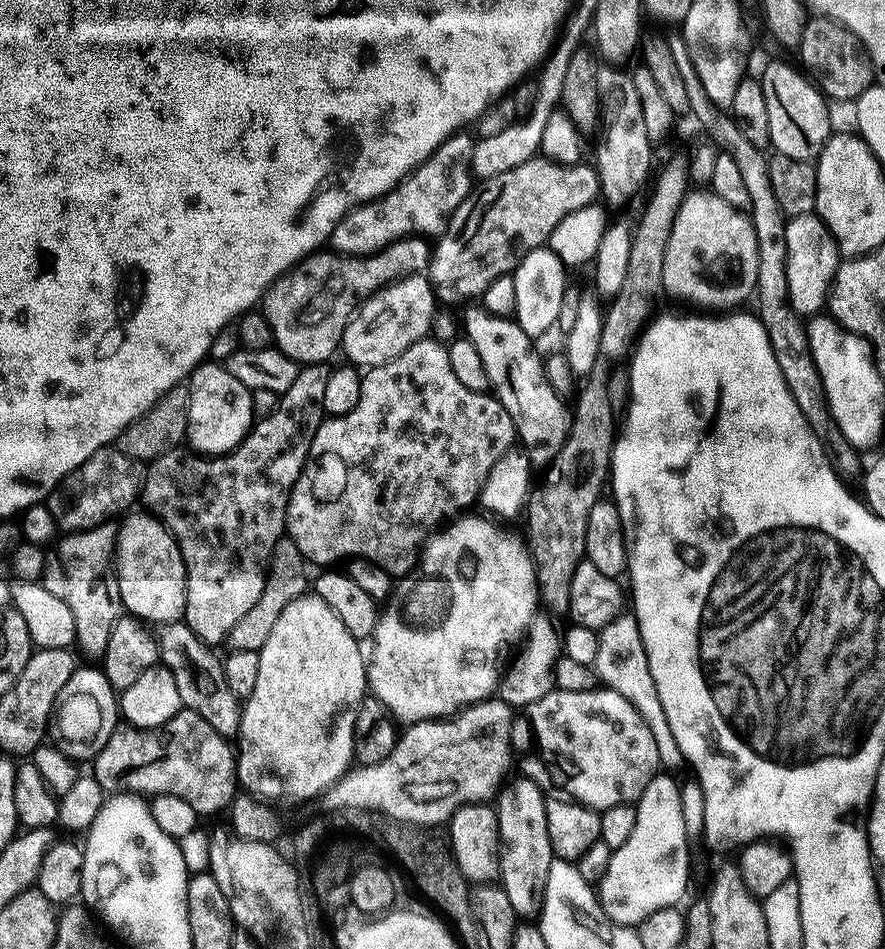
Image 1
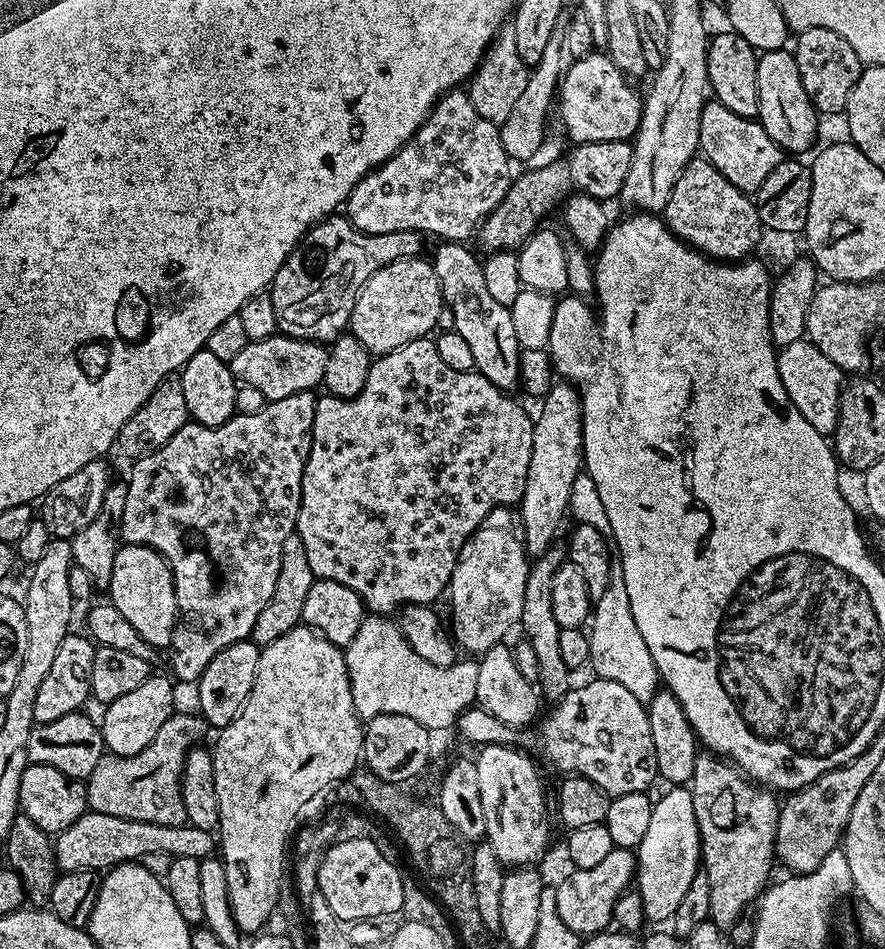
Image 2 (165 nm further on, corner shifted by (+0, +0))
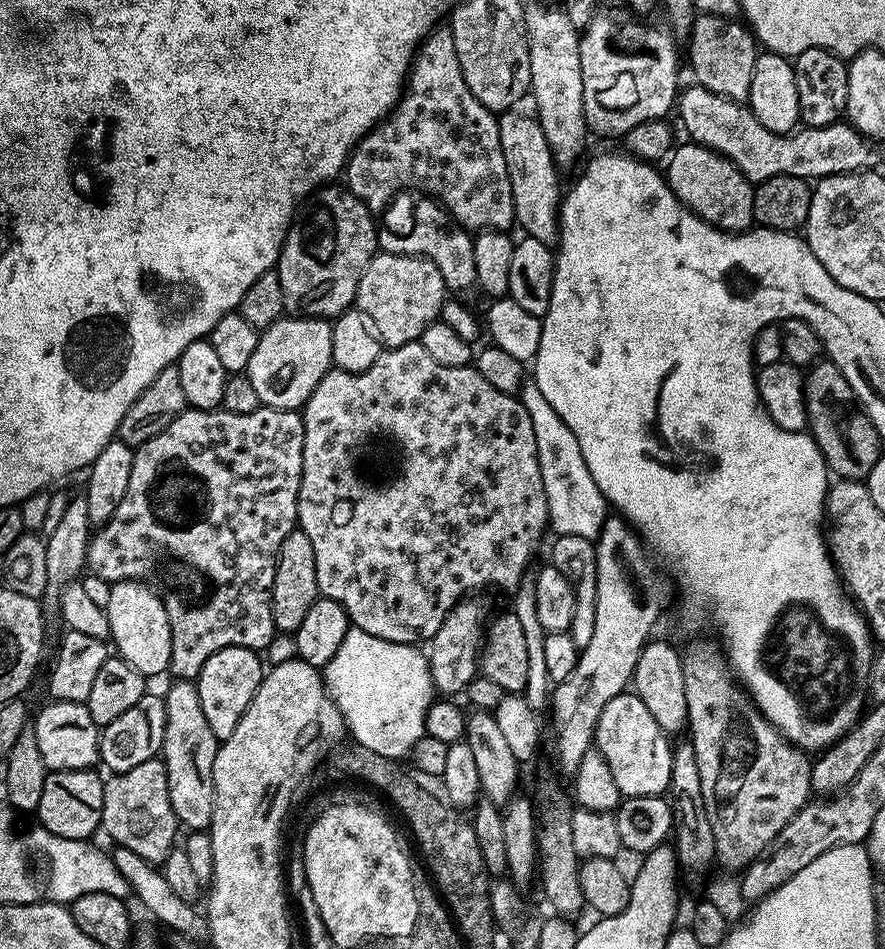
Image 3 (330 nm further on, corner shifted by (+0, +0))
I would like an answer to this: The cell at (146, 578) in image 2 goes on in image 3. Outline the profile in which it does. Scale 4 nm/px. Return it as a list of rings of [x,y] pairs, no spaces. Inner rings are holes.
[[[117,580],[112,584],[112,589],[110,590],[110,602],[106,609],[109,618],[109,637],[111,643],[114,645],[116,643],[116,648],[118,651],[119,659],[124,660],[128,663],[134,670],[138,670],[140,675],[145,678],[151,678],[151,676],[165,675],[168,672],[168,663],[170,662],[170,650],[172,649],[172,631],[170,630],[170,622],[168,621],[168,615],[166,614],[166,606],[162,606],[159,596],[152,591],[151,588],[146,584],[140,583],[139,580]]]

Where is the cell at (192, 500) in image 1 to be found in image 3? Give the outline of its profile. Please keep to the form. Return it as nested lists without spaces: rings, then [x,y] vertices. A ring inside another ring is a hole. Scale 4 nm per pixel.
[[[261,406],[258,410],[254,410],[250,414],[234,414],[233,412],[225,412],[223,410],[213,410],[203,412],[201,408],[188,408],[178,414],[178,418],[174,418],[174,422],[170,422],[170,426],[166,426],[166,430],[162,430],[162,434],[154,434],[154,438],[150,438],[145,444],[135,449],[136,457],[134,458],[134,466],[130,470],[130,482],[126,485],[126,494],[122,497],[122,502],[118,502],[118,508],[114,510],[114,514],[108,519],[107,524],[97,527],[91,533],[88,542],[88,557],[86,559],[86,568],[89,573],[98,578],[109,582],[117,580],[139,580],[140,583],[148,585],[153,592],[159,596],[162,606],[166,606],[166,614],[170,622],[170,630],[172,631],[172,649],[170,650],[170,662],[168,663],[168,672],[175,679],[195,681],[199,677],[200,671],[204,663],[214,655],[218,650],[223,648],[250,648],[253,650],[261,650],[274,637],[274,629],[272,627],[272,583],[274,582],[274,574],[276,573],[276,555],[282,546],[282,538],[286,538],[286,534],[290,534],[297,527],[296,503],[298,502],[298,494],[300,493],[300,475],[302,474],[302,446],[304,445],[304,418],[299,411],[289,410],[287,408],[269,408]]]

